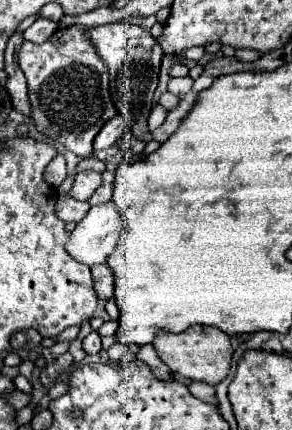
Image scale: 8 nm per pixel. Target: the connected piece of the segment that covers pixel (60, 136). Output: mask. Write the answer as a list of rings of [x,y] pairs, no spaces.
[[[82,26],[60,28],[42,44],[24,42],[18,52],[18,64],[28,80],[28,96],[30,96],[30,108],[32,108],[30,120],[36,124],[36,128],[42,134],[46,134],[48,138],[64,144],[76,156],[80,156],[82,158],[80,168],[104,172],[106,164],[98,158],[92,158],[92,154],[94,154],[92,142],[98,136],[98,132],[102,130],[102,124],[106,124],[106,120],[112,120],[114,116],[118,116],[118,110],[114,108],[114,102],[110,98],[108,72],[106,72],[102,60],[98,58],[98,54],[94,52],[92,44],[86,40],[84,28]]]

